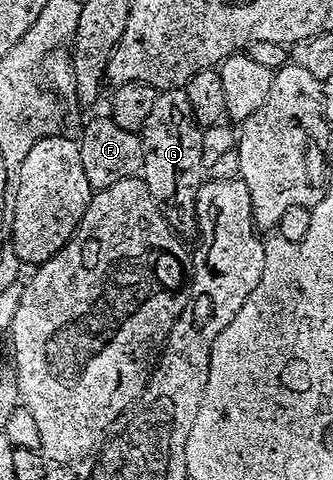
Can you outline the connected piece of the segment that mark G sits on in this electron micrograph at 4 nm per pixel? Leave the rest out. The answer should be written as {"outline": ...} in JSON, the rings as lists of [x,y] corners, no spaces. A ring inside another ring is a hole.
{"outline":[[[168,88],[159,91],[156,103],[152,105],[152,114],[140,130],[142,137],[142,171],[141,179],[145,180],[152,198],[158,203],[158,209],[175,230],[183,230],[192,224],[192,213],[196,209],[196,198],[204,182],[204,165],[202,163],[202,128],[192,112],[192,102],[182,88]]]}

